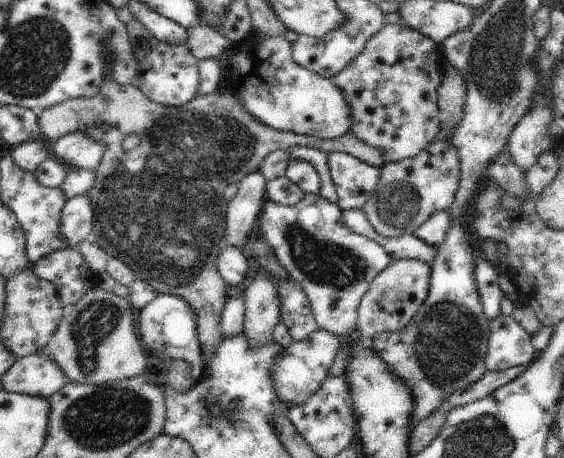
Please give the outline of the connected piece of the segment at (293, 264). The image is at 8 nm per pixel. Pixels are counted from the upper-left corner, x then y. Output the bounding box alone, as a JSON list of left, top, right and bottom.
[258,193,392,338]

